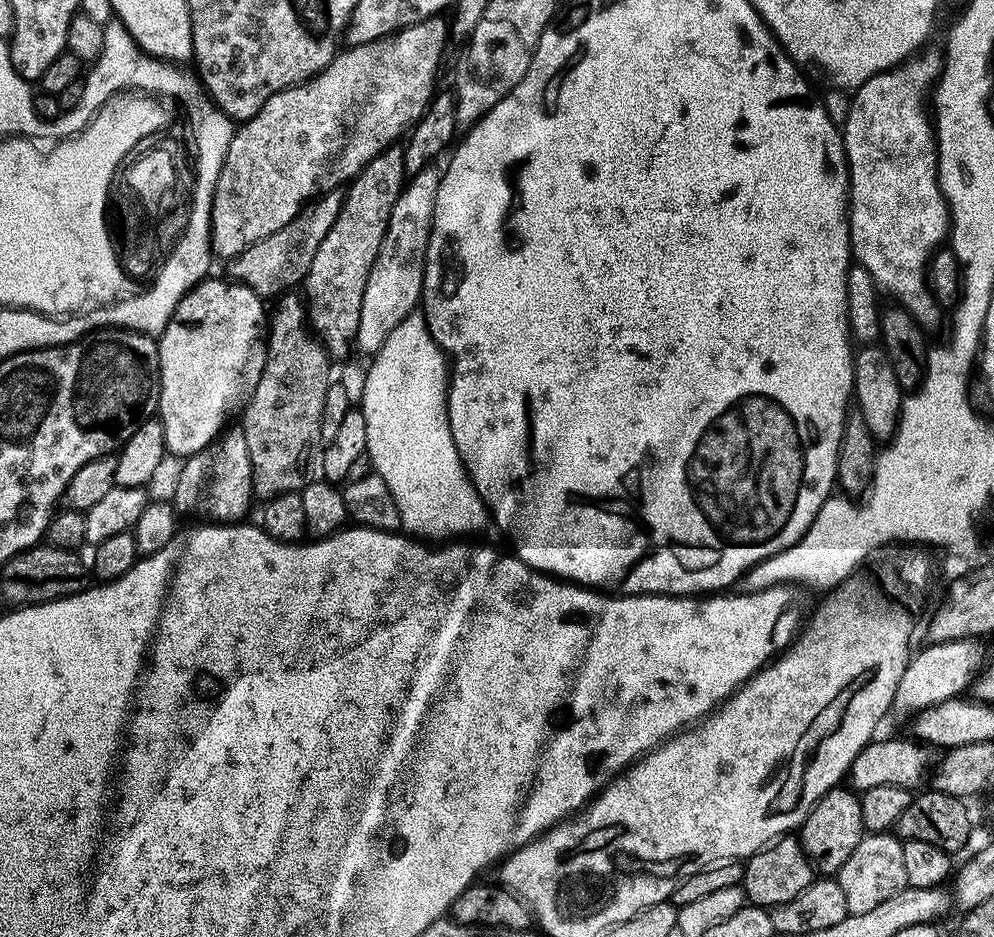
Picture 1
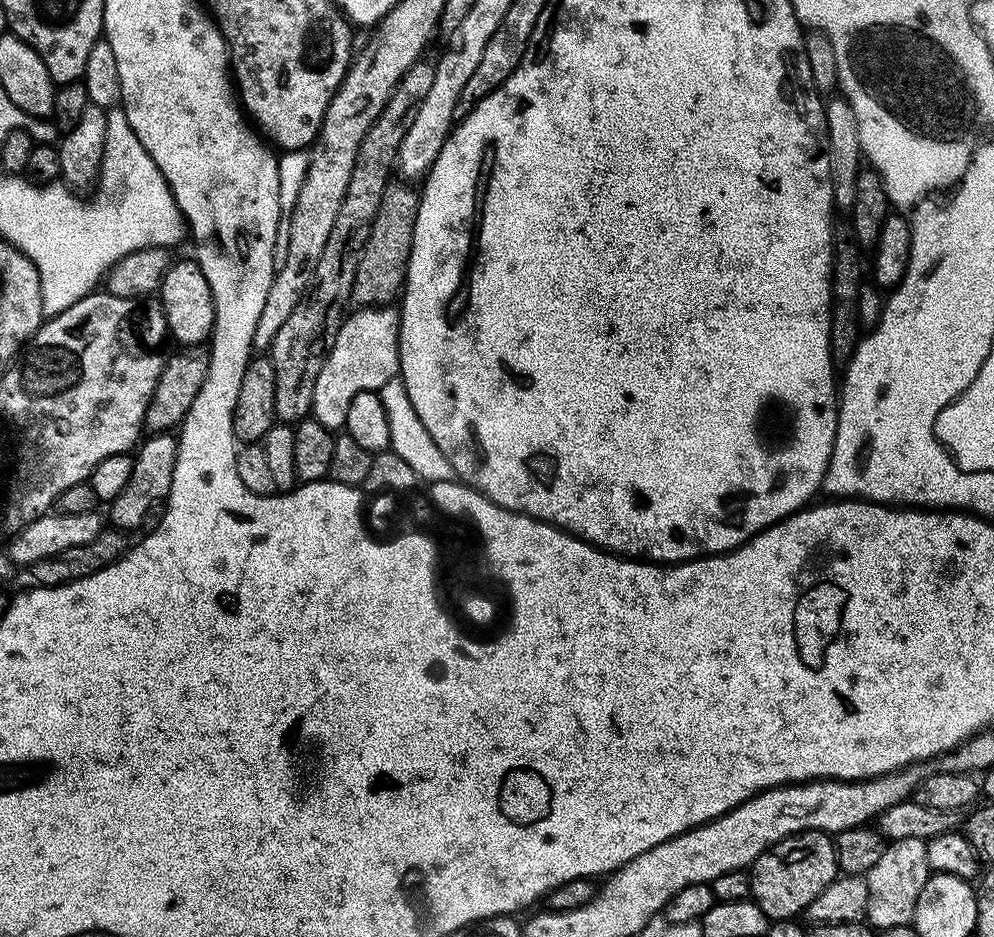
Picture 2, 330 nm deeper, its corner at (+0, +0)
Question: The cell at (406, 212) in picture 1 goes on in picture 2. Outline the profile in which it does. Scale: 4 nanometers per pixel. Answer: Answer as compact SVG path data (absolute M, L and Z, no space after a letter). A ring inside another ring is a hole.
M364 306L356 313L349 315L344 323L340 325L334 346L330 350L330 354L326 358L326 362L322 366L322 374L318 374L318 382L314 382L314 398L312 399L311 415L322 426L333 430L343 429L346 422L346 410L350 406L350 402L354 402L354 394L359 392L375 392L380 389L386 382L397 379L400 370L400 313L392 306Z

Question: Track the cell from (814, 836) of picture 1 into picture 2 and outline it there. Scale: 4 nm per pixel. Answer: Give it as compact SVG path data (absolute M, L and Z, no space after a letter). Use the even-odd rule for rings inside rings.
M799 832L766 849L750 866L751 899L768 915L769 921L790 920L808 909L810 902L814 902L814 898L818 898L818 894L822 894L822 890L826 890L837 875L835 839L827 832Z

